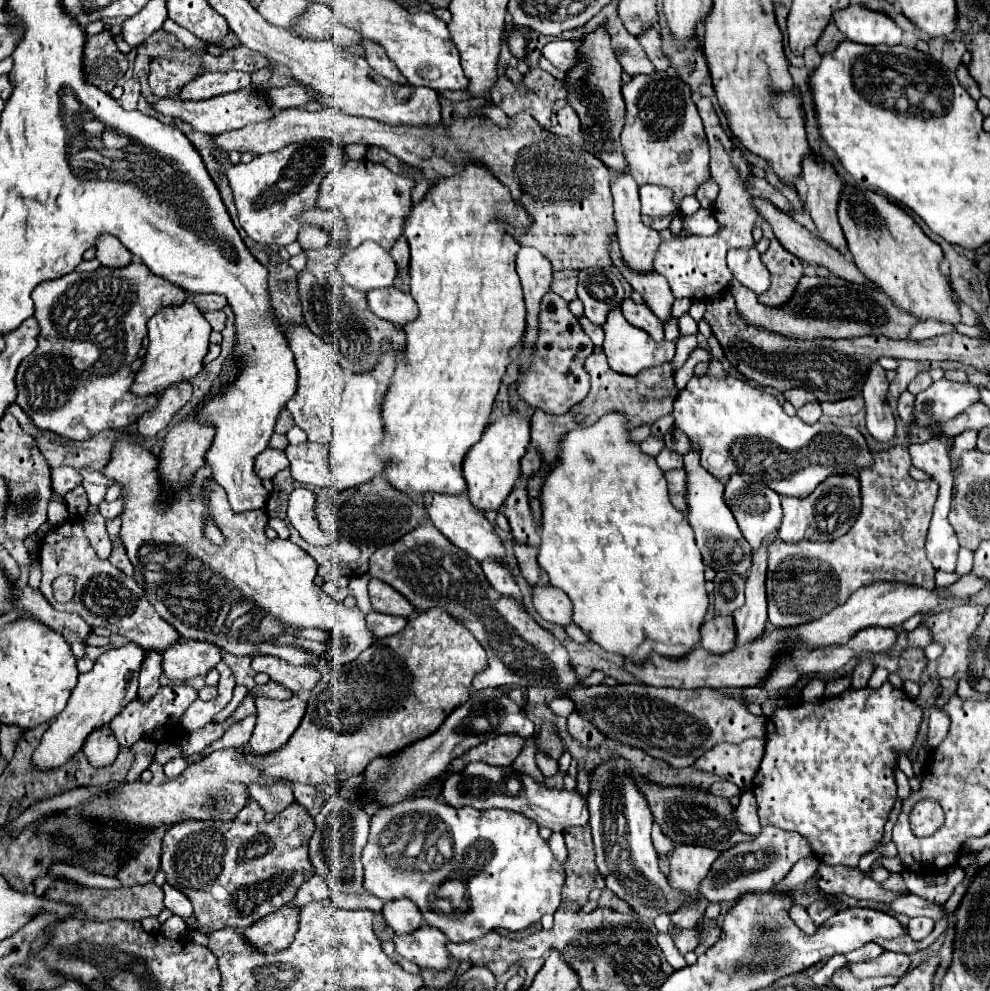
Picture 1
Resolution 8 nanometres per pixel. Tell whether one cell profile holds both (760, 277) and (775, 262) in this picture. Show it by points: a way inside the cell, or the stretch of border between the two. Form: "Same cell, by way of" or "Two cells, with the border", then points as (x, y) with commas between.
Two cells, with the border (758, 297), (765, 294), (771, 284), (770, 271), (764, 266), (761, 255)

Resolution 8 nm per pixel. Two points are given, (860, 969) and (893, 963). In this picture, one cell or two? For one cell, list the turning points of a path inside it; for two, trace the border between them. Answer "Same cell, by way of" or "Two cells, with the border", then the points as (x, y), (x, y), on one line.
Same cell, by way of (877, 969)

